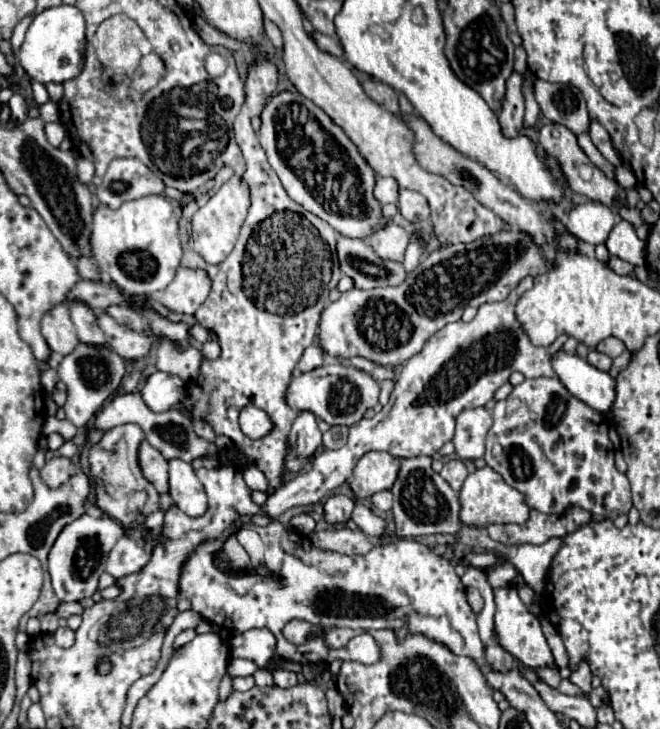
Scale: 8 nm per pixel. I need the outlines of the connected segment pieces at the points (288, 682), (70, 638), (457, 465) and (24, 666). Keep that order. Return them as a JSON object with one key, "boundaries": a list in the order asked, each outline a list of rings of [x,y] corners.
{"boundaries":[[[[276,669],[272,675],[274,675],[274,683],[276,683],[278,687],[282,687],[282,689],[288,689],[288,687],[296,687],[296,685],[298,685],[298,677],[296,677],[296,673],[292,673],[292,671]]],[[[58,627],[54,633],[54,639],[56,639],[56,645],[60,645],[64,649],[72,647],[74,645],[74,631],[68,627]]],[[[446,461],[440,475],[442,475],[442,479],[448,481],[448,485],[450,485],[456,493],[460,493],[462,485],[464,485],[464,481],[466,481],[466,477],[468,477],[468,471],[466,471],[466,467],[464,467],[462,461]]],[[[20,651],[18,653],[18,665],[16,665],[16,687],[18,687],[18,699],[16,701],[20,701],[26,695],[30,685],[32,685],[30,659],[28,659],[28,655],[24,651]]]]}

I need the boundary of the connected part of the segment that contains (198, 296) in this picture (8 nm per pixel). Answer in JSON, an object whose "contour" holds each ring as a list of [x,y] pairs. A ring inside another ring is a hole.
{"contour":[[[178,269],[174,281],[162,289],[152,293],[152,297],[170,311],[176,313],[194,313],[208,297],[212,289],[212,281],[204,269]]]}

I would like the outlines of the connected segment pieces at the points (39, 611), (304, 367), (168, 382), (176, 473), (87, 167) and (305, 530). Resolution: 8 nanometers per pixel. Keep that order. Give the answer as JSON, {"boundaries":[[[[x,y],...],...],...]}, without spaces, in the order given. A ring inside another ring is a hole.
{"boundaries":[[[[46,573],[44,575],[44,587],[42,587],[42,593],[38,597],[38,601],[34,603],[34,607],[20,619],[20,631],[26,631],[26,623],[30,617],[42,617],[46,613],[54,613],[56,607],[60,605],[60,601],[56,599],[56,593],[52,589],[52,583],[50,583],[50,575]]],[[[312,343],[304,351],[304,355],[302,355],[300,363],[298,363],[298,369],[304,373],[304,371],[312,371],[312,369],[322,367],[322,365],[324,365],[324,349],[318,343]]],[[[156,371],[148,377],[140,393],[144,395],[144,401],[148,403],[148,407],[152,407],[152,411],[166,411],[168,407],[180,405],[188,397],[188,387],[180,377]]],[[[170,459],[170,495],[174,503],[190,517],[206,511],[206,493],[202,483],[196,479],[192,463],[182,459]]],[[[78,159],[78,179],[82,183],[90,183],[94,177],[94,165],[88,159]]],[[[306,513],[294,517],[294,519],[290,521],[290,525],[292,525],[298,533],[302,533],[302,535],[310,535],[310,533],[316,529],[316,521],[312,519],[312,515],[306,515]]]]}

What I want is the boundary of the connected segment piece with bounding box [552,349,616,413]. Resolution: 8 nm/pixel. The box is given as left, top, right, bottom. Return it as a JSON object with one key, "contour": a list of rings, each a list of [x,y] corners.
{"contour":[[[560,349],[552,357],[552,367],[564,387],[576,395],[580,401],[588,403],[600,413],[608,413],[614,403],[614,379],[592,367],[586,359],[580,359],[576,353],[566,353]]]}

